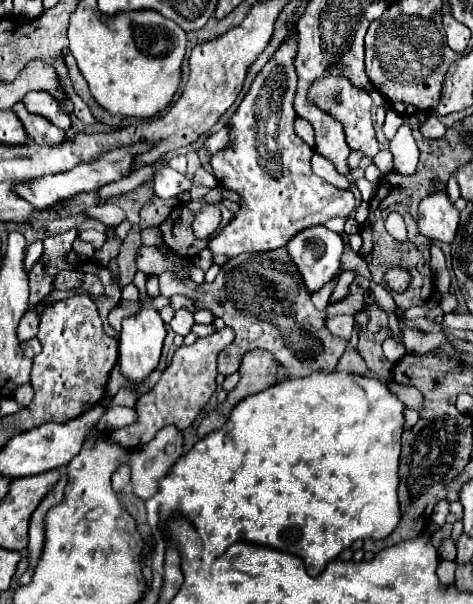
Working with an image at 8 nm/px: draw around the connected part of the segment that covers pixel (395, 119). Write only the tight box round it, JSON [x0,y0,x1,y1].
[382,108,402,138]

